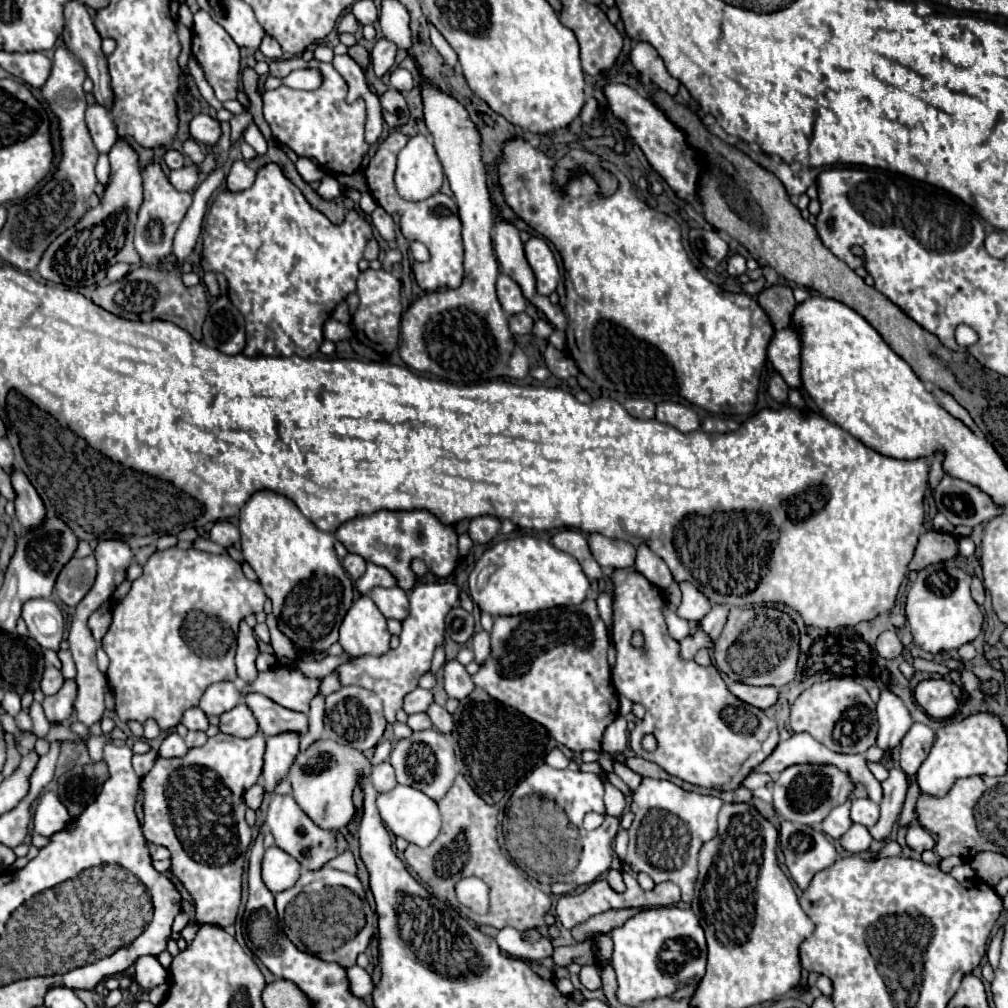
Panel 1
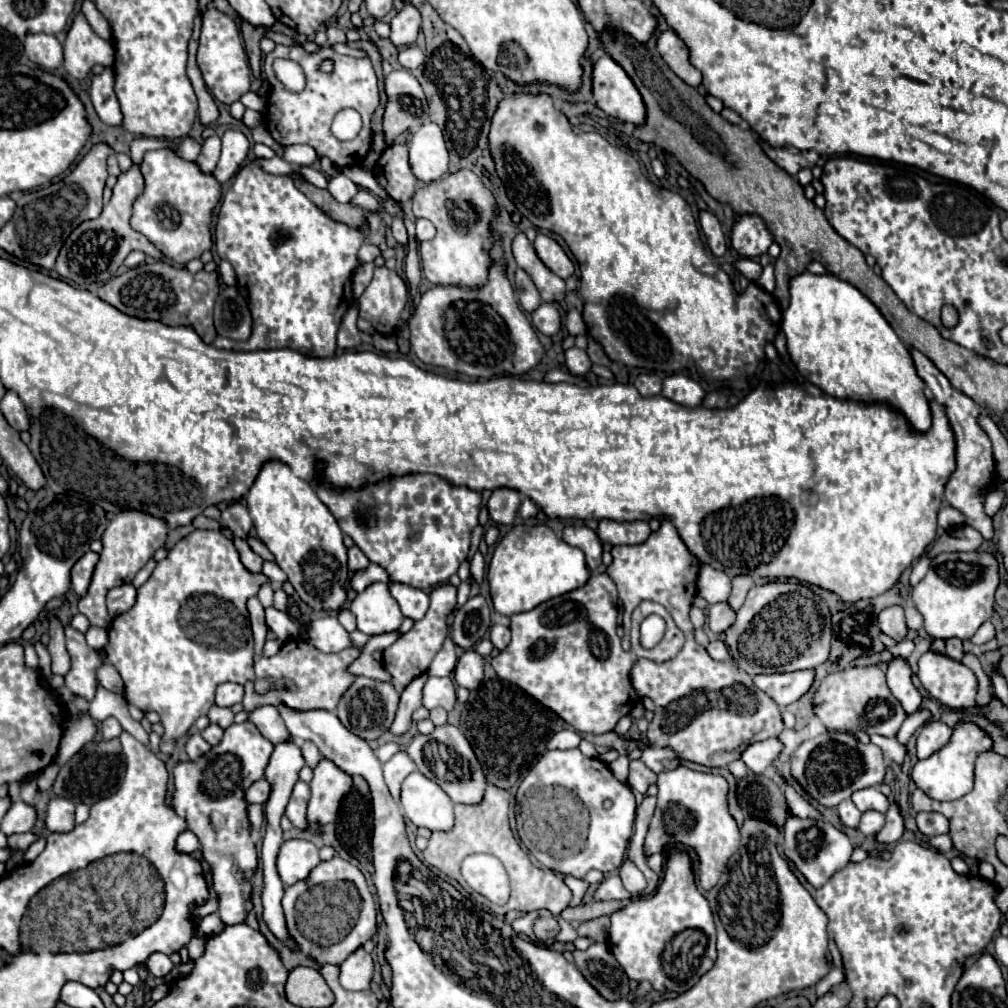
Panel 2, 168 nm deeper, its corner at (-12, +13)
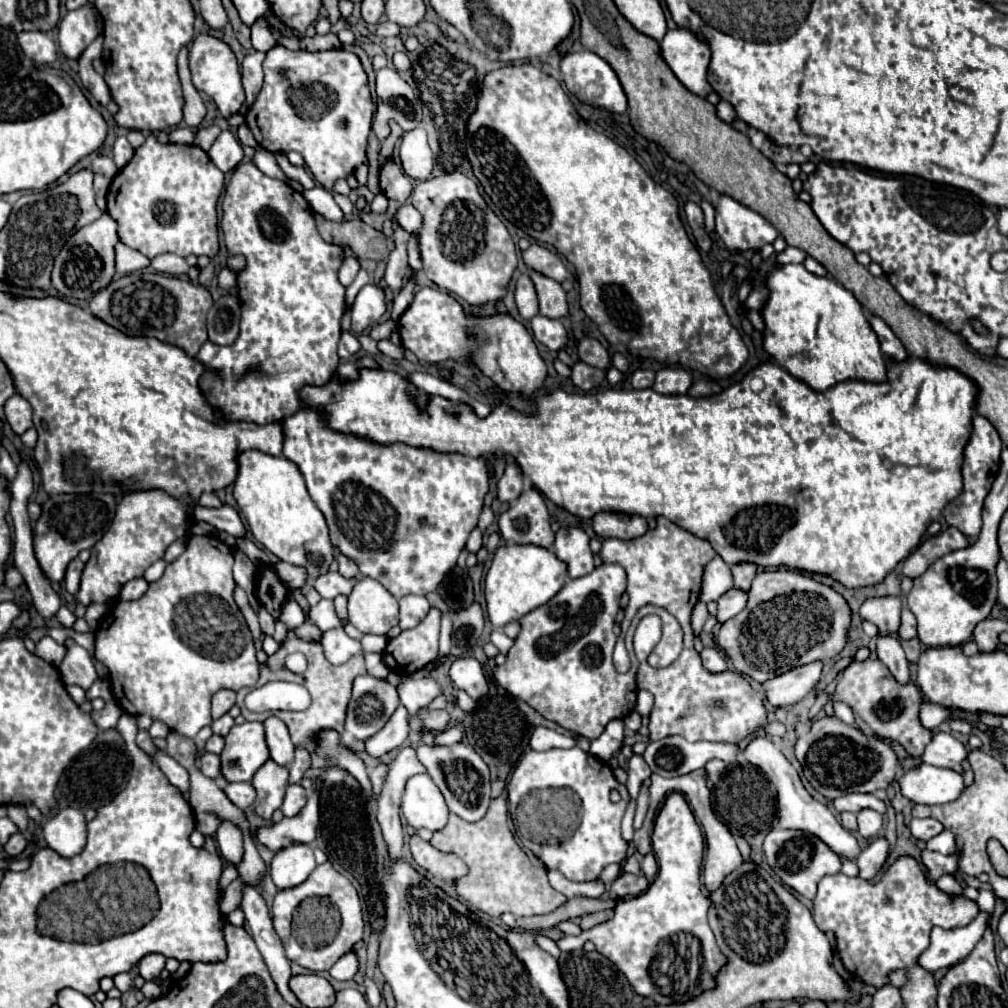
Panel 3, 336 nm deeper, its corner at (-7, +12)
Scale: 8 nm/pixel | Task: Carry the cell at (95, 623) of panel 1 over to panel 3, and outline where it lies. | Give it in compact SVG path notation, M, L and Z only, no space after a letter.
M135 578L135 580L131 580L131 582L127 582L123 588L121 588L121 592L119 592L119 600L137 600L137 598L141 598L143 594L145 594L145 590L147 590L147 582L143 580L143 578Z

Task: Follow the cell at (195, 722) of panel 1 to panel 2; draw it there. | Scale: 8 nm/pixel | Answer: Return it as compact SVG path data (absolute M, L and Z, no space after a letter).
M214 705L214 707L210 709L210 713L208 713L208 719L210 719L210 723L216 723L216 725L220 725L222 729L226 729L226 727L230 727L230 725L234 723L234 713L232 713L230 709L226 709L226 707Z

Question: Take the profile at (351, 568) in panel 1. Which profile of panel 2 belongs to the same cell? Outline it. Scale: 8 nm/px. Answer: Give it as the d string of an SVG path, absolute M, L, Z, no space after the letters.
M354 545L348 549L348 569L350 571L360 571L366 569L370 565L370 561L364 557L364 553Z

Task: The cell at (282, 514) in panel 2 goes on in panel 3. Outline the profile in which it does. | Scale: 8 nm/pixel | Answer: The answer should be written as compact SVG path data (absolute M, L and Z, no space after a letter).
M247 450L239 456L239 474L235 480L235 500L245 514L257 542L261 542L279 560L305 568L307 580L329 572L335 558L329 540L329 528L323 512L311 502L299 468L285 456L275 458L259 450Z

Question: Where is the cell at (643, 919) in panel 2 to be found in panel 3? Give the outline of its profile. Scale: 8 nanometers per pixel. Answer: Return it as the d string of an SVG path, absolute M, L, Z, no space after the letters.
M671 794L671 798L667 798L667 806L659 810L651 840L659 864L659 874L651 882L647 892L629 900L621 900L615 906L615 914L611 920L585 930L579 936L565 936L557 942L557 946L563 952L571 952L579 950L587 940L595 942L597 952L609 958L627 976L637 994L653 998L657 1004L667 1004L667 998L659 994L659 988L647 974L651 958L655 958L655 946L659 946L663 938L679 934L679 930L695 934L699 938L703 946L703 974L699 974L699 990L709 990L713 986L715 972L727 960L719 952L713 932L707 924L707 910L711 902L701 894L699 884L699 868L703 862L703 834L699 834L699 826L695 826L695 818L691 818L691 810L687 810L687 802L683 802L681 794Z

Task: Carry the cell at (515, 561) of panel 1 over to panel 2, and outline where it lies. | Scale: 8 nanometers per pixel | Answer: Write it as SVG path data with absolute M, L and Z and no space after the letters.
M518 525L498 543L490 569L490 595L496 613L512 617L522 611L530 611L536 605L564 595L572 589L582 587L590 577L590 571L584 561L584 553L554 535L554 531L546 525Z

